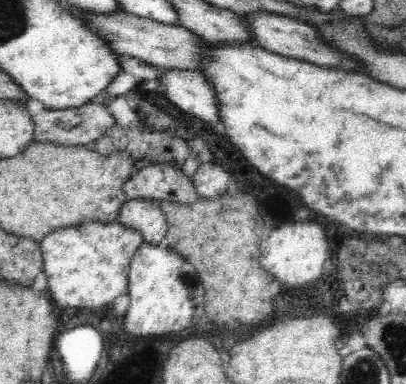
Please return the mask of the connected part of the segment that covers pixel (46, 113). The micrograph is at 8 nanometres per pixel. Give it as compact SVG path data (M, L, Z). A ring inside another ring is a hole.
M28 100L27 110L33 119L33 140L42 143L52 143L54 146L86 146L92 149L95 141L102 137L112 126L115 119L103 104L88 102L80 107L73 107L63 110L51 110L38 100Z

